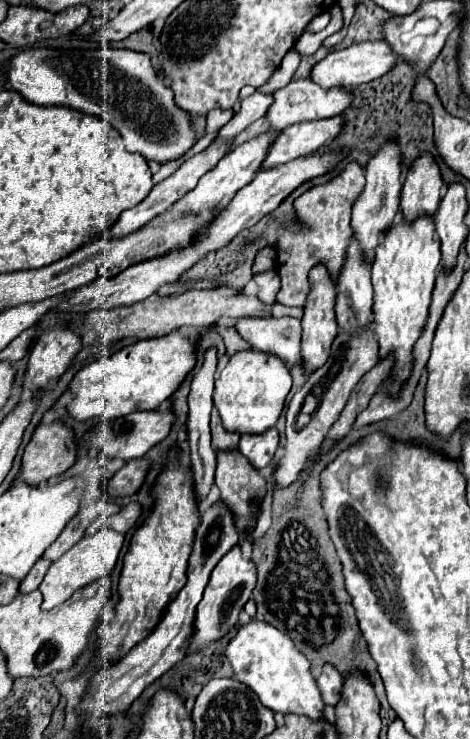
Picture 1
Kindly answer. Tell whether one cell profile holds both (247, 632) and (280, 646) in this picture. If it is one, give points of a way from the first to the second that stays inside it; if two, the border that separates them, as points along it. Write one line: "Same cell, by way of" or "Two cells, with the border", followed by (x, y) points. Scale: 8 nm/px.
Same cell, by way of (265, 633)

